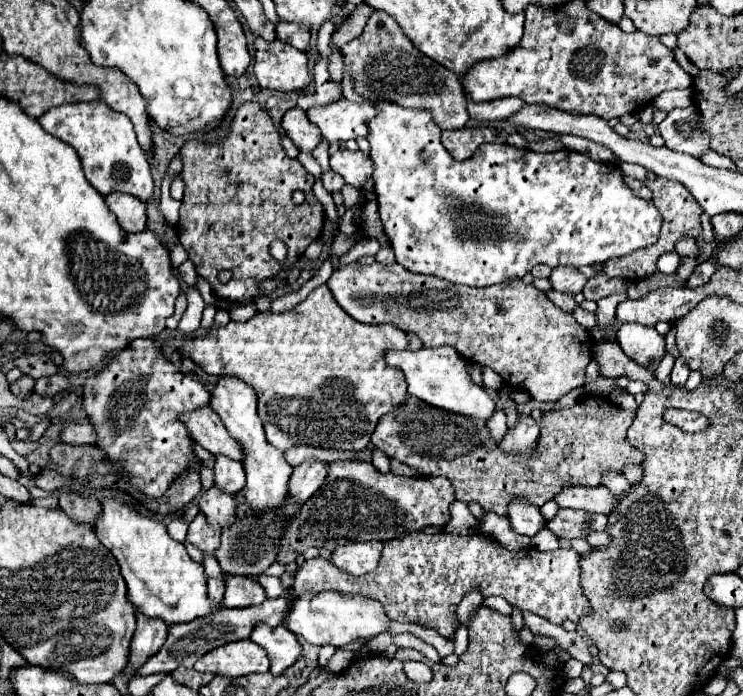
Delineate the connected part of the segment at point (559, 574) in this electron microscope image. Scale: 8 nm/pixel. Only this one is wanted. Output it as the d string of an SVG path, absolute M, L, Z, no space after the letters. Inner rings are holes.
M420 532L420 534L404 534L404 538L396 538L396 542L382 542L382 544L384 546L382 546L382 558L378 562L378 568L372 570L372 574L364 574L360 578L340 570L338 566L334 566L324 558L306 560L300 572L296 574L290 594L298 596L302 592L322 592L322 590L338 590L344 594L364 594L368 598L378 600L384 606L388 618L398 622L420 622L428 628L438 630L444 638L452 636L454 632L452 616L456 614L456 606L460 604L462 596L470 588L480 588L482 596L502 596L512 606L518 606L524 612L526 610L534 612L552 624L562 624L564 620L578 622L580 616L590 612L588 600L580 590L580 566L578 566L580 554L574 552L572 548L540 552L536 548L529 547L518 552L510 552L504 546L500 546L496 540L480 532L466 534L466 536L448 534L448 532L426 536L424 532Z

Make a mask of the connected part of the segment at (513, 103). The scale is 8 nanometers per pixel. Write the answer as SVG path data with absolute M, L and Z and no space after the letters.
M468 98L468 112L476 120L506 120L524 108L522 98L498 98L492 102L476 104Z

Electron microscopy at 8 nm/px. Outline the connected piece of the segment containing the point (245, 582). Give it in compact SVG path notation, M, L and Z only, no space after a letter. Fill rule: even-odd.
M226 576L226 594L224 594L226 608L246 608L262 604L264 600L266 594L256 580L248 576Z

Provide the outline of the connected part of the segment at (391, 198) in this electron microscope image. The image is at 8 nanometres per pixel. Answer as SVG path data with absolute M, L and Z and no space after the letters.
M376 100L372 104L376 106L378 114L372 118L372 122L368 126L368 142L372 148L370 156L374 162L374 174L372 176L374 176L374 184L376 184L374 192L376 192L376 200L378 200L378 212L380 212L380 220L384 224L384 232L392 242L396 262L410 272L432 274L432 276L438 276L438 278L448 280L452 284L482 288L482 286L506 282L510 278L522 278L536 264L548 264L550 268L556 268L556 266L576 266L578 268L584 264L598 266L598 264L604 264L608 258L632 254L640 248L648 248L650 244L654 244L658 240L660 224L662 224L660 212L656 210L656 206L652 202L636 198L634 192L628 186L624 186L622 172L620 172L618 164L614 164L614 162L598 164L592 158L588 158L586 154L580 154L574 150L558 150L558 152L550 152L550 154L538 154L538 152L532 152L528 148L526 150L514 148L510 144L484 144L476 150L476 154L468 162L458 162L442 146L440 128L436 126L436 122L432 122L432 114L428 114L428 110L410 110L404 106L396 106L394 102L388 102L388 100Z

